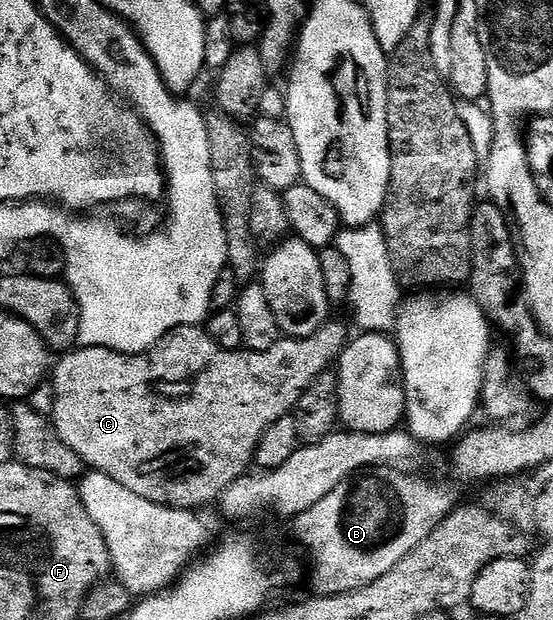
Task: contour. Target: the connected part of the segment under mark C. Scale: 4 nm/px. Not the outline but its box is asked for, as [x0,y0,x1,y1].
[51,322,349,510]

